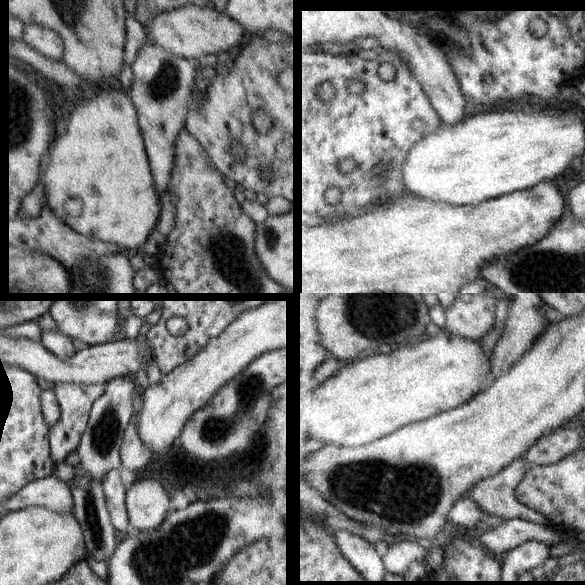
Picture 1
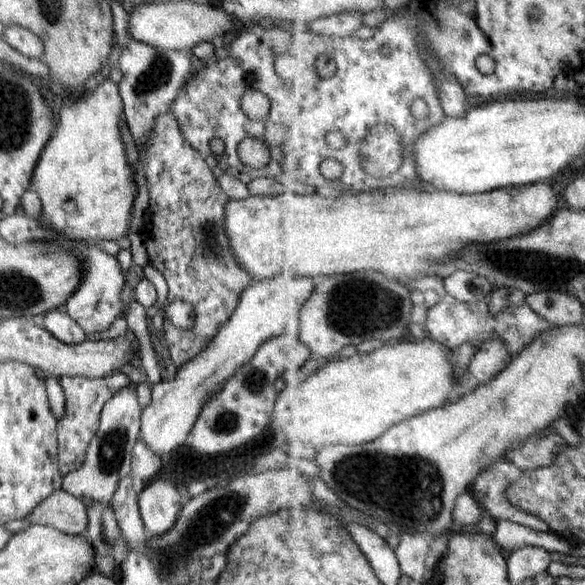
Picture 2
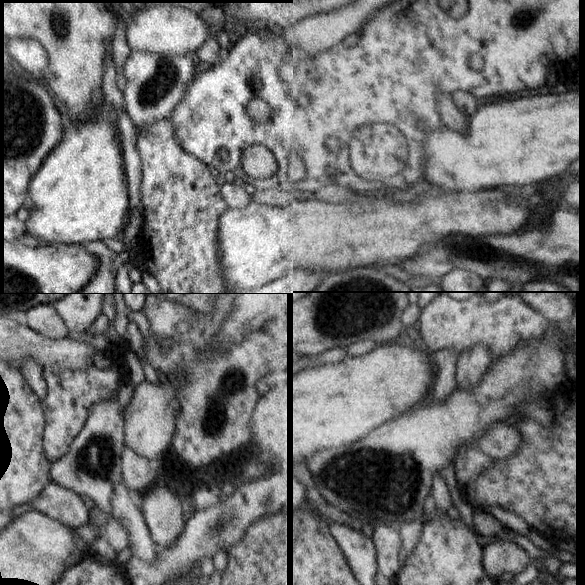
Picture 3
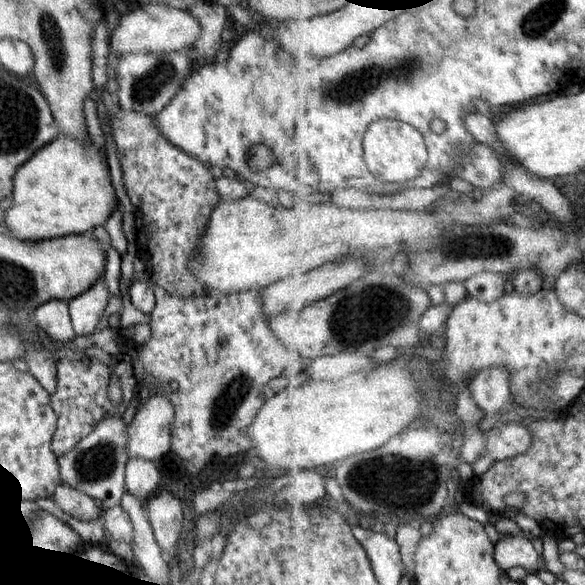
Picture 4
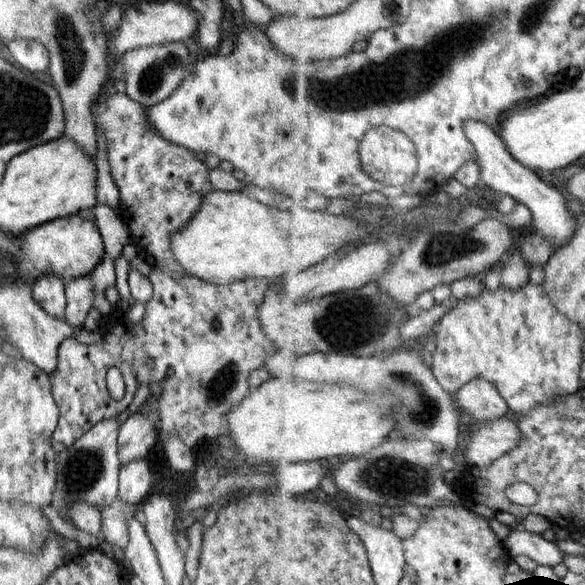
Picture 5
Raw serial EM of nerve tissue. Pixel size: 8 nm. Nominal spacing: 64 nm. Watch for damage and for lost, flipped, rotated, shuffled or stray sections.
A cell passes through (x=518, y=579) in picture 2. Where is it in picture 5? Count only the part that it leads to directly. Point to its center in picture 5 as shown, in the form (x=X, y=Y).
(x=521, y=541)

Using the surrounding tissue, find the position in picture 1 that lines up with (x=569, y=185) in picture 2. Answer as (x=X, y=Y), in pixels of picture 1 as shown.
(x=574, y=189)

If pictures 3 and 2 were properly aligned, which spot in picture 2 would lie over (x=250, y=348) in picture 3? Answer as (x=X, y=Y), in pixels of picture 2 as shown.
(x=263, y=346)

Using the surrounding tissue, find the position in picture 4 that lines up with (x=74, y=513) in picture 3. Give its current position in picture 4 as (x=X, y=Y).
(x=81, y=508)

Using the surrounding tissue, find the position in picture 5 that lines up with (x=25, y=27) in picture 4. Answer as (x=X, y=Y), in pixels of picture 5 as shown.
(x=43, y=26)

